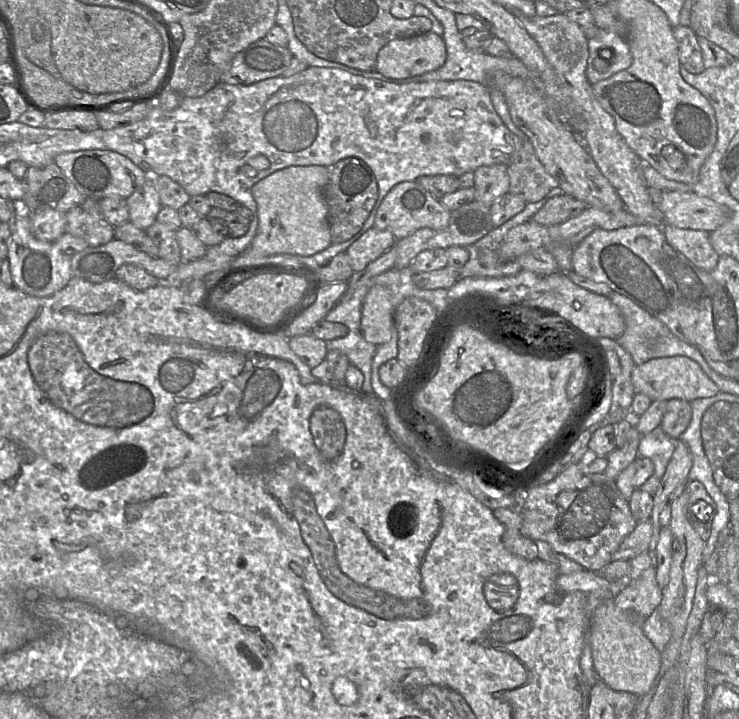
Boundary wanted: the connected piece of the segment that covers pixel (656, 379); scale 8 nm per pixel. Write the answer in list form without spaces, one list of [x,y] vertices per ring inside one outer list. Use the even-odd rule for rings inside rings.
[[[685,356],[653,358],[635,365],[631,374],[635,394],[642,393],[655,400],[682,399],[691,402],[698,398],[709,398],[720,392],[717,385],[704,373],[694,360]]]

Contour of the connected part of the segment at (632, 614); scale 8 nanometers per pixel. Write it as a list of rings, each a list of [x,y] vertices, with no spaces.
[[[614,599],[601,602],[592,614],[590,645],[594,668],[599,679],[611,689],[643,696],[655,684],[661,668],[661,652],[643,633],[644,622],[645,618],[637,612],[619,608]]]

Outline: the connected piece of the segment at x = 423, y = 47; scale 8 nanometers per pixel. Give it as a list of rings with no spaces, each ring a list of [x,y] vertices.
[[[428,31],[387,43],[378,53],[375,69],[389,78],[405,79],[441,68],[446,57],[443,38]]]

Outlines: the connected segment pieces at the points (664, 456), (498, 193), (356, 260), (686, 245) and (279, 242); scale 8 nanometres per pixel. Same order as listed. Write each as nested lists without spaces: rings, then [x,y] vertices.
[[[661,428],[641,436],[637,458],[648,458],[653,462],[654,475],[660,480],[675,450],[676,440],[669,437]]]
[[[494,164],[481,166],[474,171],[475,199],[486,206],[509,192],[508,165]]]
[[[375,226],[368,229],[347,249],[354,272],[364,270],[396,243],[396,238],[388,230],[380,230]]]
[[[664,224],[662,229],[667,242],[696,267],[705,271],[715,269],[720,256],[710,243],[709,232],[682,229],[668,224]]]
[[[323,165],[289,166],[273,172],[252,187],[252,195],[257,203],[258,228],[246,253],[252,256],[292,254],[313,256],[332,244],[328,222],[328,204],[324,188],[329,181],[329,169]]]

